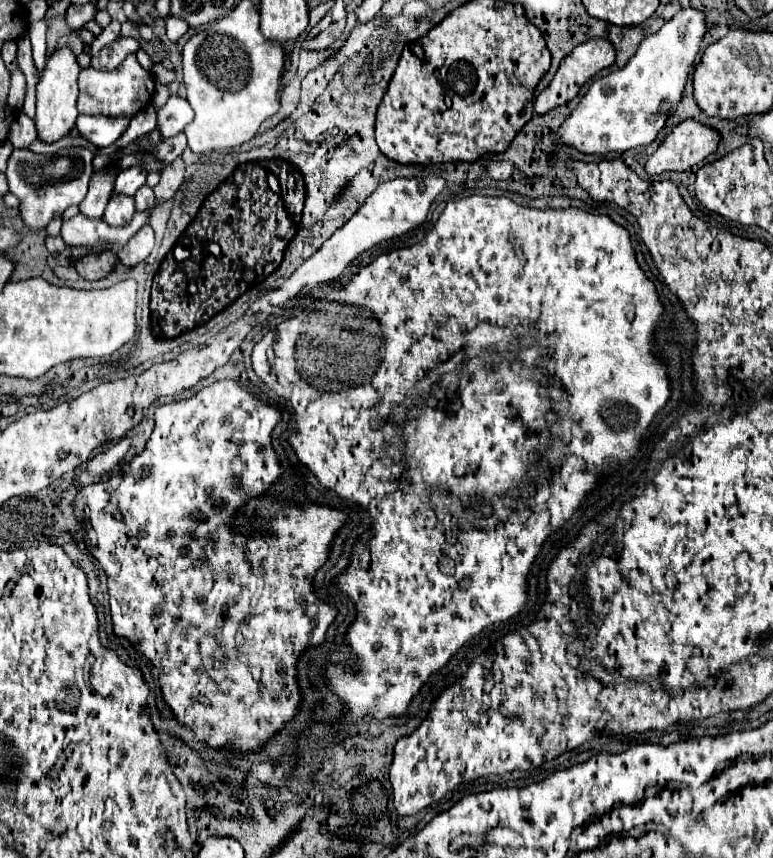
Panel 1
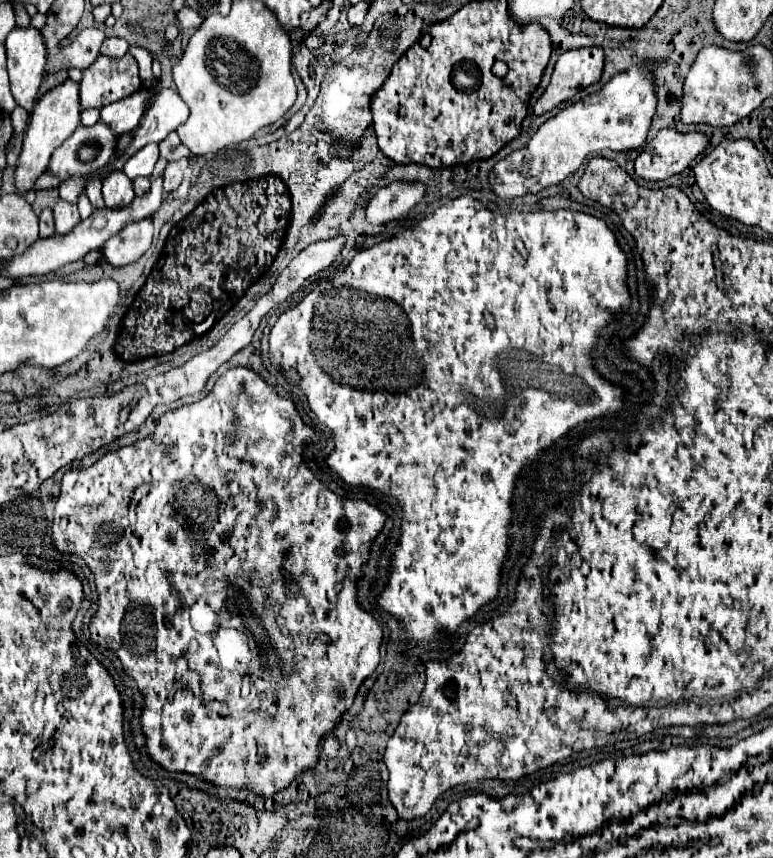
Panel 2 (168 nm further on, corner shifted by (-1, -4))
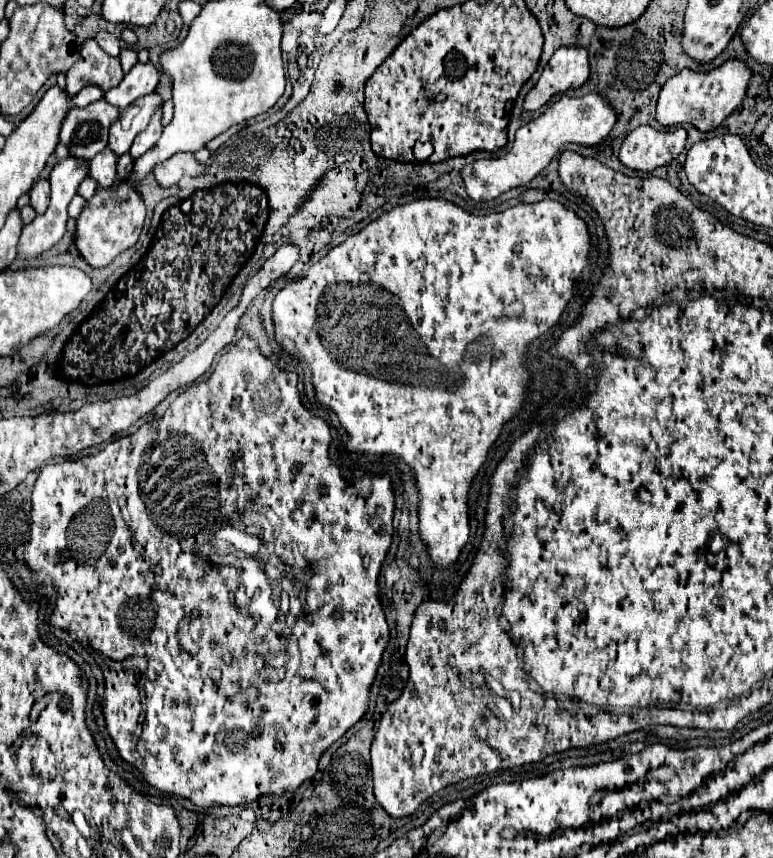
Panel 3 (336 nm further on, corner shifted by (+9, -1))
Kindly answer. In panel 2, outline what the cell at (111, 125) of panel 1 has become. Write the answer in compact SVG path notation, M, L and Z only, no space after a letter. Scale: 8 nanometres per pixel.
M156 87L140 89L132 97L124 97L116 103L110 103L108 107L102 107L100 121L110 125L110 129L114 129L114 133L118 133L118 135L132 131L134 127L138 127L142 111L144 111L144 103L150 99L150 95L154 91L156 91Z

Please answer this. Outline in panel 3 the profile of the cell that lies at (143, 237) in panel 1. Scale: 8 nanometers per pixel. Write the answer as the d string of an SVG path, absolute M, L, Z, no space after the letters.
M124 180L110 188L96 188L94 196L86 200L80 216L76 218L76 236L74 244L82 258L92 268L108 266L118 254L132 248L142 232L146 218L146 204L138 190L132 190Z

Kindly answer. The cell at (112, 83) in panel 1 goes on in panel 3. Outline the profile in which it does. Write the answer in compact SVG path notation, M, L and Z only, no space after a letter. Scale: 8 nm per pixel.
M84 40L80 46L80 58L66 72L66 92L78 94L88 84L98 84L104 92L118 86L124 78L120 60L108 56L94 40Z

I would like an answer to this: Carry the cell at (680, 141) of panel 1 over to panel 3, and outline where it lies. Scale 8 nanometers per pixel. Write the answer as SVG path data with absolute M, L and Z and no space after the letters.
M638 126L620 146L620 162L638 172L652 172L658 166L670 164L686 144L686 130L654 130L652 126Z

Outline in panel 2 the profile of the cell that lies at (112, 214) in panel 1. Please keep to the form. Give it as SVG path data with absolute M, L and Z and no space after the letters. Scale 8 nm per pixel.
M114 171L104 179L104 201L106 205L110 205L110 209L122 209L124 205L130 205L130 201L134 199L134 189L132 183L128 181L128 177L122 171Z

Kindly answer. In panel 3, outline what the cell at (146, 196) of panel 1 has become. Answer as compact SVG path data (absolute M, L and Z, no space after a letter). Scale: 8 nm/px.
M122 154L122 156L118 158L118 178L120 178L120 180L126 180L128 174L132 172L132 166L134 166L132 156L130 156L130 154Z

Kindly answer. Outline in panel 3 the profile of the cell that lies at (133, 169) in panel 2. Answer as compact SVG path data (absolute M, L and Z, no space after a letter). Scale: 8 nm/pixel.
M156 110L156 114L152 116L152 122L148 124L146 130L142 130L136 138L134 138L134 144L130 148L130 156L136 160L140 158L144 152L148 152L160 138L162 134L162 110Z

